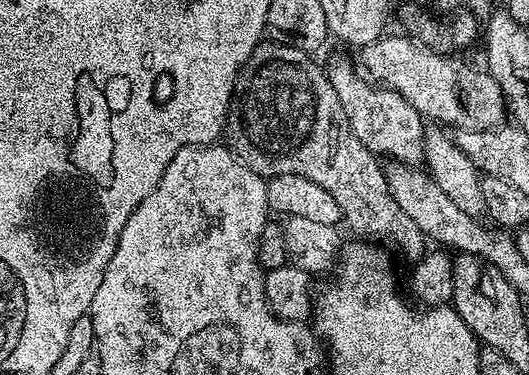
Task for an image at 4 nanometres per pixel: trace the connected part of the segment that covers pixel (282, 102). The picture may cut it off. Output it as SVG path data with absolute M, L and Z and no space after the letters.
M260 42L254 47L248 62L238 72L230 112L226 116L224 132L227 137L230 135L230 151L235 152L257 176L269 178L280 174L300 174L300 178L316 182L316 186L328 190L328 194L336 198L342 220L358 235L355 237L391 236L395 246L402 248L410 262L421 260L428 248L428 238L420 226L416 226L416 222L412 222L412 218L400 210L400 202L392 198L392 190L388 190L379 157L368 151L356 134L352 134L348 114L344 114L344 106L340 106L340 98L332 82L326 77L323 65L318 65L314 59L311 53L296 50L296 46L287 44Z

